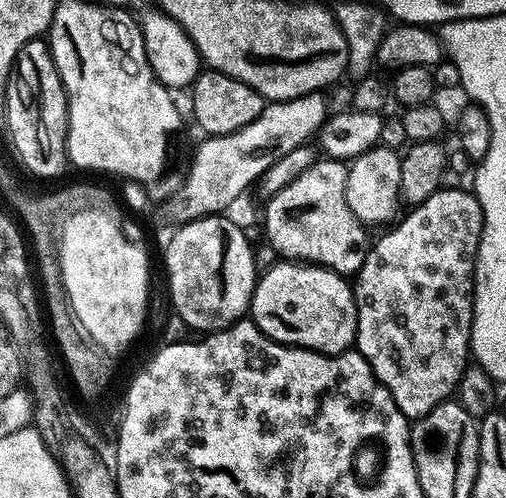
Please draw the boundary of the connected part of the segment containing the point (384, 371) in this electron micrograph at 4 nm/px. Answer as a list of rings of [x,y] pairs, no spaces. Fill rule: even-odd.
[[[455,187],[449,188],[448,191],[446,189],[435,191],[424,203],[416,203],[408,211],[411,212],[403,220],[400,218],[390,228],[392,231],[388,235],[383,235],[376,243],[374,240],[370,244],[365,261],[361,265],[359,272],[354,276],[353,290],[355,293],[355,308],[357,309],[357,329],[355,330],[354,346],[373,369],[377,381],[381,385],[385,385],[385,389],[389,389],[399,412],[408,421],[414,421],[425,417],[425,413],[429,413],[437,405],[448,402],[456,394],[461,381],[461,373],[469,365],[471,309],[475,293],[475,258],[479,252],[479,238],[483,232],[483,214],[481,213],[481,205],[475,200],[474,194],[470,190],[458,191]]]

